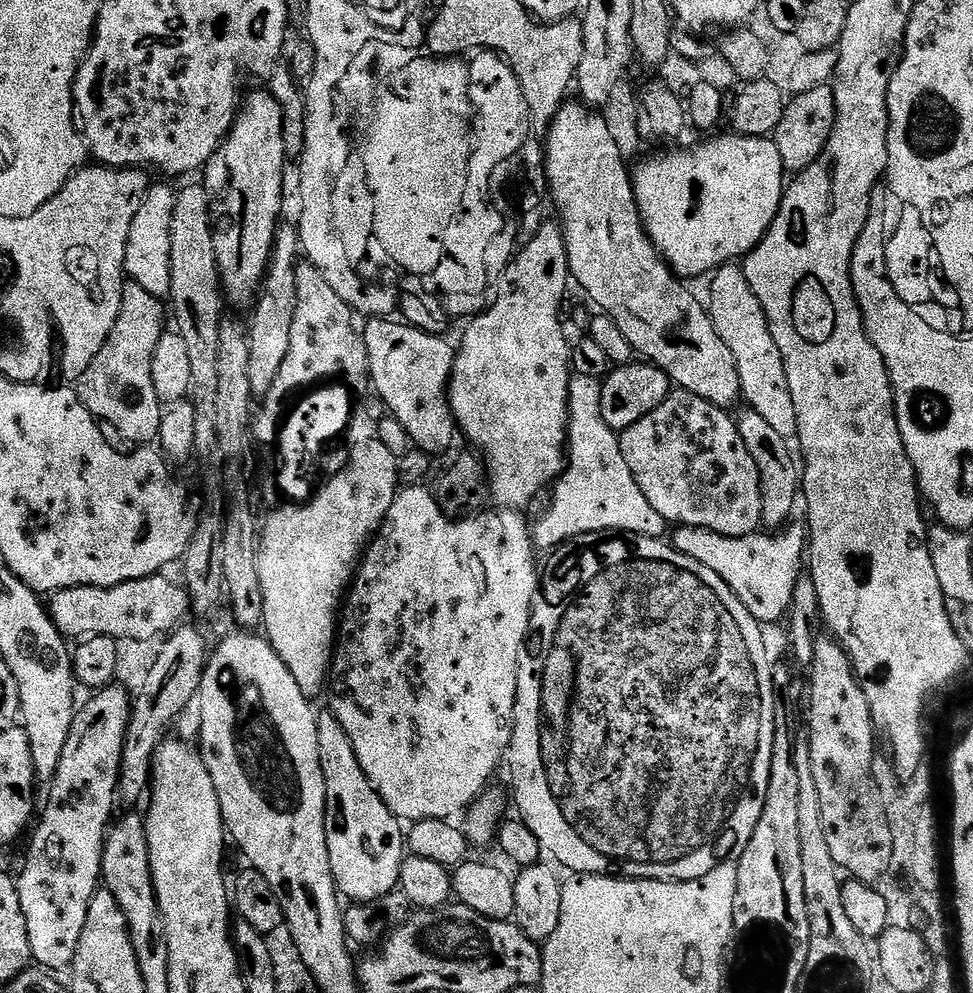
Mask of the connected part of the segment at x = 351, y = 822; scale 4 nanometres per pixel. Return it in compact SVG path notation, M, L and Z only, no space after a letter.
M324 710L319 713L316 721L318 726L318 754L320 755L320 765L322 766L322 778L326 786L326 810L324 817L326 818L326 846L328 847L328 857L330 858L330 870L332 877L336 883L339 895L346 898L349 896L349 901L352 902L367 902L382 898L388 892L393 891L400 882L400 867L406 855L406 832L402 827L401 821L393 814L393 812L384 805L382 798L374 790L374 786L366 778L366 774L362 770L362 766L358 762L358 754L354 754L354 746L350 742L350 738L346 734L346 730L342 730L342 726L338 722L338 718L332 715L331 711Z

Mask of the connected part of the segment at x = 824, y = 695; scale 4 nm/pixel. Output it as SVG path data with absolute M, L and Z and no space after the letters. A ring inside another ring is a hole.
M824 638L817 639L816 645L814 646L814 658L810 665L812 681L808 684L808 729L806 729L806 735L808 738L808 745L810 746L811 773L814 776L815 792L818 794L819 798L819 810L822 811L822 830L825 831L826 846L829 847L830 856L834 859L837 869L855 880L874 884L878 882L876 880L888 874L890 858L893 856L892 834L886 820L885 805L882 800L879 801L877 798L878 786L872 772L872 755L876 752L876 739L878 740L878 738L874 733L874 725L872 722L872 715L868 710L868 703L862 694L860 683L856 681L856 674L852 670L852 664L848 660L848 655L844 652L844 647L834 638L827 639L828 640L824 640Z

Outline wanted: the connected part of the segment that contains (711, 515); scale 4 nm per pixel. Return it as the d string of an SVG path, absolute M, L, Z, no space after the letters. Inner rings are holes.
M673 390L658 410L650 410L634 426L619 433L622 458L626 458L630 474L634 474L642 494L646 494L646 502L666 522L685 528L709 528L723 536L751 536L761 527L760 475L736 429L735 419L728 415L725 409L698 398L698 394Z

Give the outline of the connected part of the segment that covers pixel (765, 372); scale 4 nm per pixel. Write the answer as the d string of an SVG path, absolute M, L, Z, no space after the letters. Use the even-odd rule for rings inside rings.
M736 264L724 265L711 277L706 310L712 325L734 358L738 370L741 395L748 400L751 411L759 414L774 432L785 440L792 440L797 432L797 414L790 397L789 382L777 344L770 334L760 303L745 280L743 269Z

